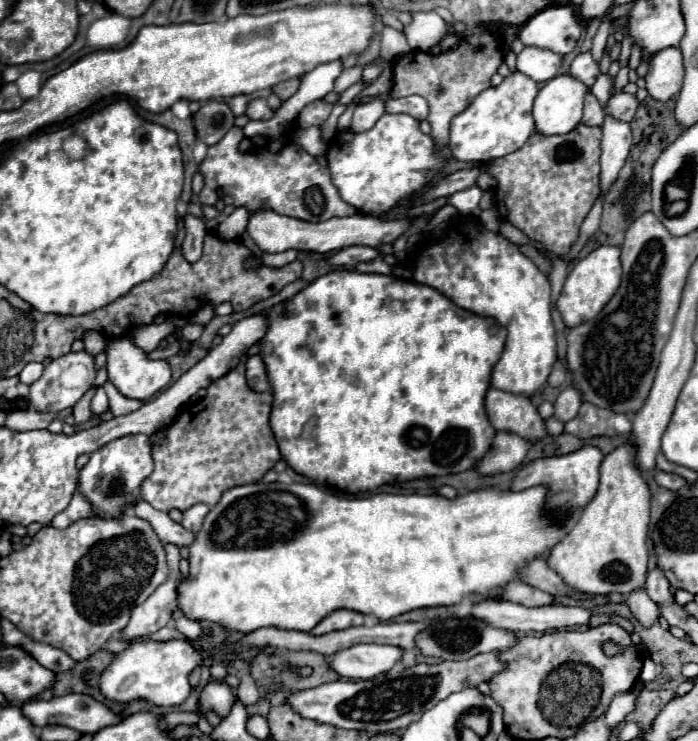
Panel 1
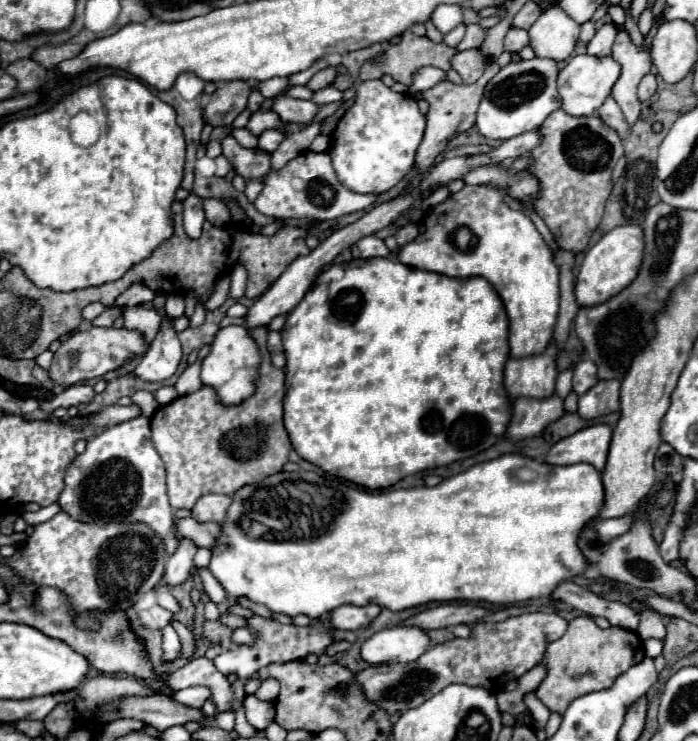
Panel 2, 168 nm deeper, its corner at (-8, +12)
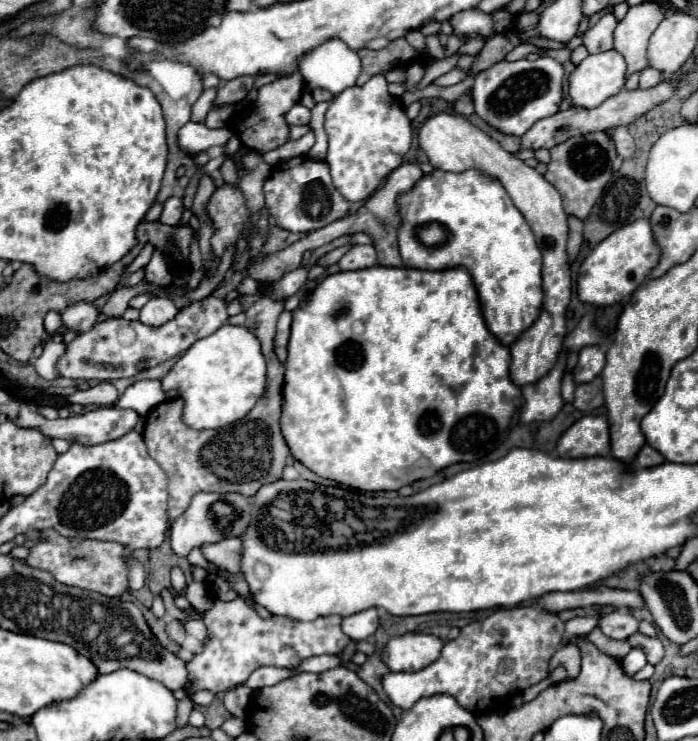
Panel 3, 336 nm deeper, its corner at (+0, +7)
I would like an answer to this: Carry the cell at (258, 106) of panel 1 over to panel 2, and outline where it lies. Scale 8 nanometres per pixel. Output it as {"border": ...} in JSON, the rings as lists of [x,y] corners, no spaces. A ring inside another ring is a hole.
{"border":[[[281,94],[273,98],[273,110],[285,120],[285,122],[297,122],[297,124],[309,124],[315,114],[319,112],[319,106],[311,100],[297,100],[287,94]]]}

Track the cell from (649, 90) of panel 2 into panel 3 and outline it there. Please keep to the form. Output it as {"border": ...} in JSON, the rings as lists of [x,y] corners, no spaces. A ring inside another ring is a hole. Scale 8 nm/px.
{"border":[[[645,67],[643,71],[641,71],[641,81],[639,81],[639,87],[641,89],[649,89],[649,87],[653,87],[653,85],[657,85],[659,81],[663,81],[663,73],[659,73],[655,67]]]}

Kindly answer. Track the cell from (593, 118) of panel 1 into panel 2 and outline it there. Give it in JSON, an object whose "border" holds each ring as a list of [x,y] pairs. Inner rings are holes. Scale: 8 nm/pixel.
{"border":[[[611,96],[601,104],[601,108],[597,110],[597,114],[601,116],[601,120],[603,120],[607,126],[615,128],[619,136],[627,136],[627,134],[629,134],[629,128],[627,128],[627,122],[625,122],[623,114],[621,114],[621,108],[617,106],[617,102],[615,102]]]}

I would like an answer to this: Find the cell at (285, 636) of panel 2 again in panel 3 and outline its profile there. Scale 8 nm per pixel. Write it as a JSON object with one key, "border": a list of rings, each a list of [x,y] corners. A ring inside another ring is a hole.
{"border":[[[219,597],[213,599],[213,607],[203,613],[203,623],[207,625],[207,641],[203,651],[197,653],[187,663],[187,689],[191,695],[195,691],[207,689],[211,693],[229,691],[237,685],[243,685],[247,677],[259,669],[261,665],[273,667],[297,667],[301,661],[315,655],[339,655],[347,645],[349,637],[341,631],[341,615],[319,617],[311,623],[295,621],[289,617],[271,615],[269,619],[261,619],[253,607],[245,603],[245,599],[237,597],[233,601],[223,601]]]}

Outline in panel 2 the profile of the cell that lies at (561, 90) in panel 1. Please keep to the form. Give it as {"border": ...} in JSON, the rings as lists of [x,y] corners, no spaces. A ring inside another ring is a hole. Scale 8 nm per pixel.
{"border":[[[589,54],[571,58],[569,64],[563,70],[559,70],[559,76],[557,76],[557,90],[559,90],[559,98],[561,98],[561,108],[571,116],[593,114],[603,104],[603,100],[611,94],[611,88],[619,78],[619,70],[621,68],[613,58],[595,58]]]}

